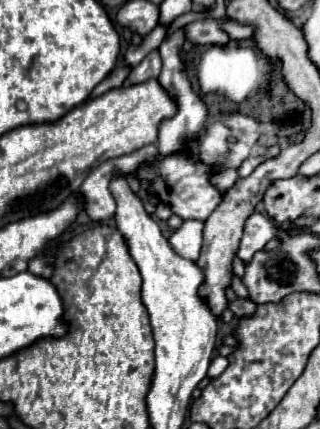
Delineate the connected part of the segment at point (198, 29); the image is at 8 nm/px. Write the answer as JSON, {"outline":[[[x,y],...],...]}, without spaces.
{"outline":[[[204,17],[200,21],[188,23],[186,37],[194,45],[202,45],[202,47],[210,47],[210,45],[224,47],[230,43],[228,33],[222,29],[222,19],[214,19],[214,17]]]}

